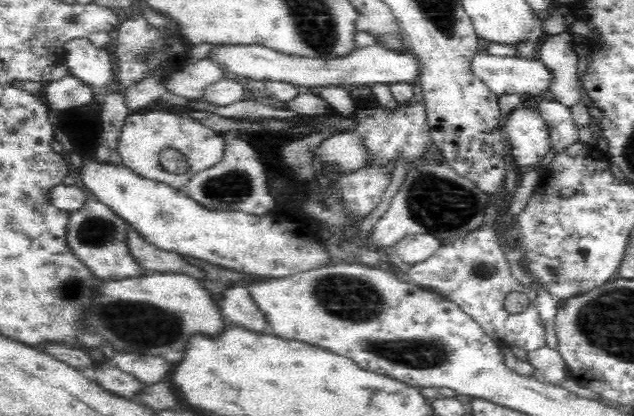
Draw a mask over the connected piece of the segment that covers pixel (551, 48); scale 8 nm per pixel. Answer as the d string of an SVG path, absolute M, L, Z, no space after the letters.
M566 31L558 35L551 35L538 47L537 57L551 71L552 81L548 86L548 91L552 92L555 99L568 107L582 102L582 93L580 92L580 83L576 71L578 71L578 55L573 48L572 32Z

